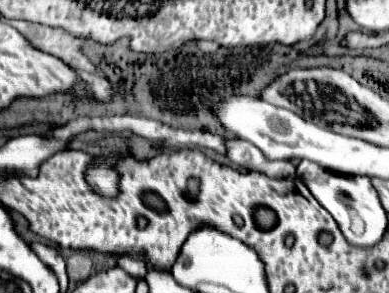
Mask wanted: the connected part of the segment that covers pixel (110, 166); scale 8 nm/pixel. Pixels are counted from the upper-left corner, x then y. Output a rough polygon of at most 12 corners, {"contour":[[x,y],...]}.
{"contour":[[131,151],[93,157],[87,183],[103,197],[119,195],[117,165]]}

